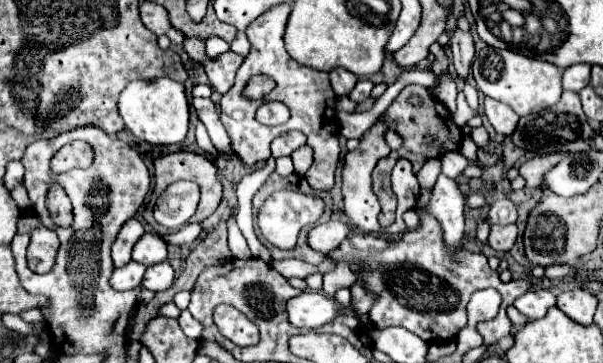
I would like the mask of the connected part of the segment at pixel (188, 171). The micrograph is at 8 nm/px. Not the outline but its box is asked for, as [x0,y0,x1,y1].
[143,151,223,227]

